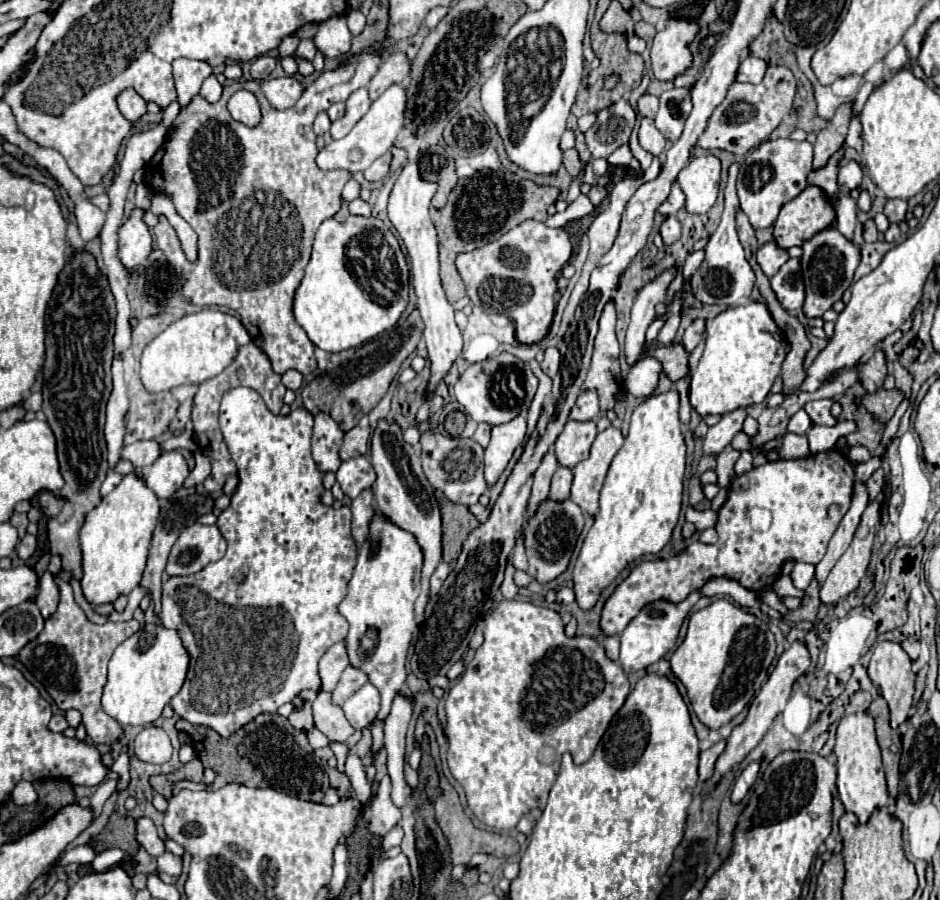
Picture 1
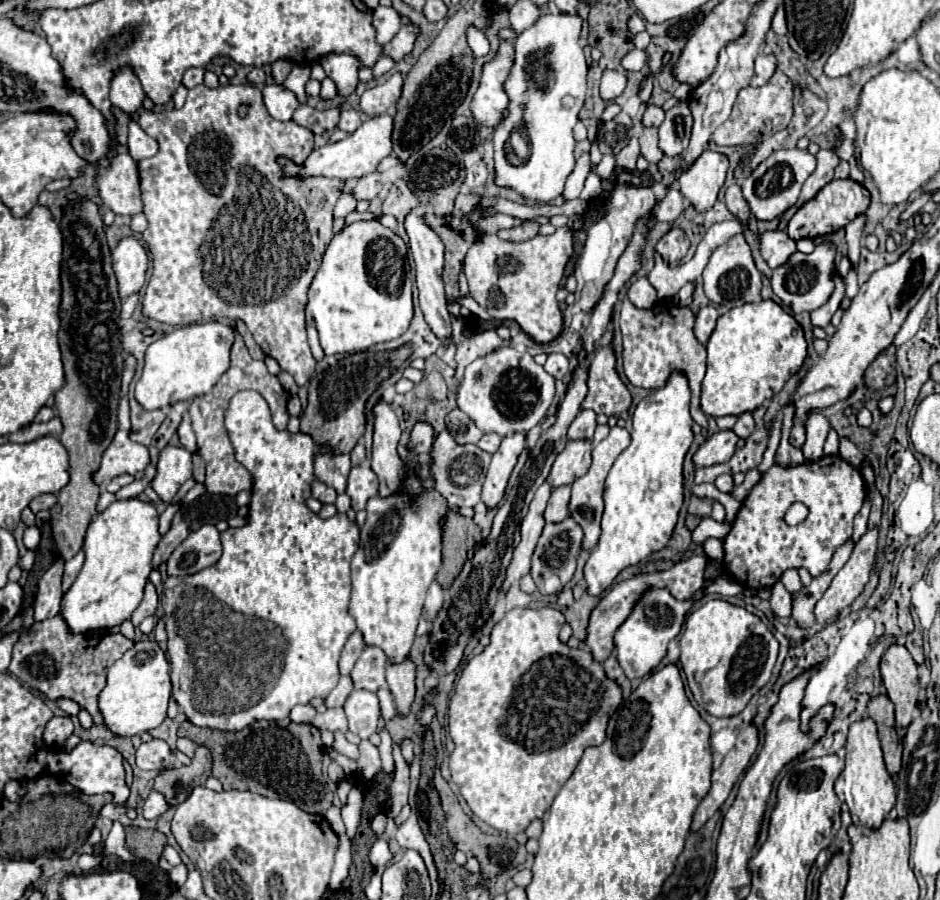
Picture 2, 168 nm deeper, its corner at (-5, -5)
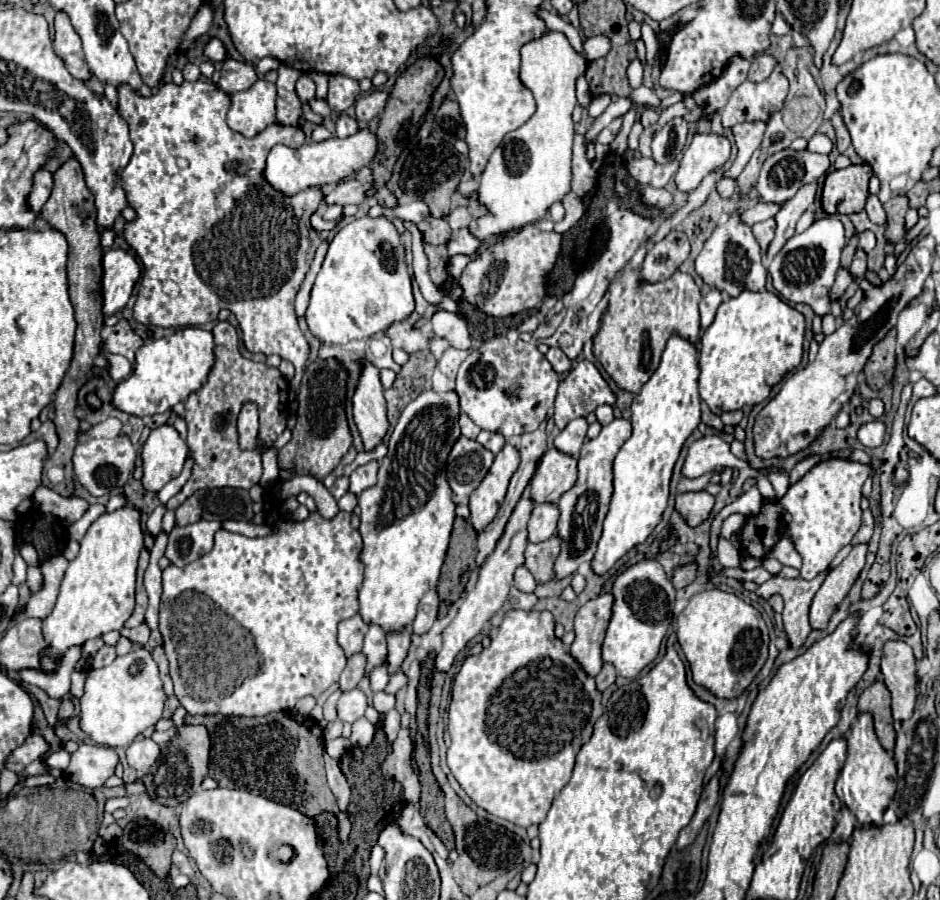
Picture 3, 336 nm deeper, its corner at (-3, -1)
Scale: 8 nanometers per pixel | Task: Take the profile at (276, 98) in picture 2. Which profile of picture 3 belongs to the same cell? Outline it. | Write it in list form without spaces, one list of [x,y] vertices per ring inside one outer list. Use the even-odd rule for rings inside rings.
[[[258,80],[248,90],[232,94],[226,122],[246,138],[256,136],[268,124],[276,122],[276,84]]]

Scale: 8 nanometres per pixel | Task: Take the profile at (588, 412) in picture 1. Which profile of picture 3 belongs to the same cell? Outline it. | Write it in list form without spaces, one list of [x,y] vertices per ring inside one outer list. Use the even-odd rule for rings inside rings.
[[[576,418],[572,420],[564,430],[560,430],[560,434],[554,438],[554,446],[566,454],[578,456],[580,448],[584,444],[586,438],[586,430],[588,430],[588,422],[586,418]]]

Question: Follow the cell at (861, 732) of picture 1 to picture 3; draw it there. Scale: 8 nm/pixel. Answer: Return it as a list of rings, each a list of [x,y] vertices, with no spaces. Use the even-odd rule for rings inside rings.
[[[868,712],[860,714],[858,720],[852,724],[852,728],[846,734],[846,742],[848,742],[848,758],[836,780],[835,793],[858,818],[858,822],[880,826],[884,810],[888,808],[890,800],[896,793],[896,764],[888,756],[888,752],[880,746],[874,734],[872,716]]]

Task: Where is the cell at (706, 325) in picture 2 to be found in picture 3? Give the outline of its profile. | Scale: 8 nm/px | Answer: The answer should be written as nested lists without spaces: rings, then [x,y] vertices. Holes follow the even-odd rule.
[[[710,290],[704,298],[702,298],[702,302],[700,302],[700,328],[702,330],[706,330],[712,322],[714,322],[714,316],[716,316],[716,310],[718,310],[718,306],[722,304],[722,292],[718,292],[718,290]]]

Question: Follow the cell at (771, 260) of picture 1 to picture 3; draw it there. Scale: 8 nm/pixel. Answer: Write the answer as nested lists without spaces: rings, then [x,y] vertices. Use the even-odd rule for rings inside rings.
[[[770,218],[770,220],[764,220],[764,222],[758,222],[752,226],[754,230],[754,236],[762,248],[762,252],[768,250],[768,244],[774,240],[774,228],[776,228],[776,222]]]

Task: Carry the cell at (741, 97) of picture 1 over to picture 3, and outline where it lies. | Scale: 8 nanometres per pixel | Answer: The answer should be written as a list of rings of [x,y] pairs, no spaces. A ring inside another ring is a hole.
[[[774,70],[764,82],[742,82],[722,108],[722,126],[732,128],[740,122],[768,122],[774,112],[780,112],[788,94],[788,80],[780,70]]]

